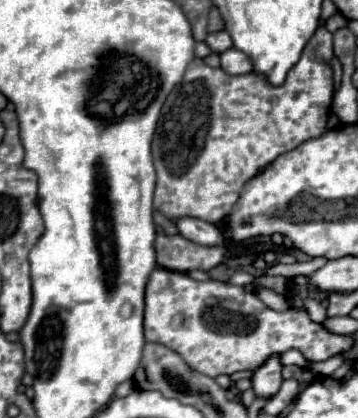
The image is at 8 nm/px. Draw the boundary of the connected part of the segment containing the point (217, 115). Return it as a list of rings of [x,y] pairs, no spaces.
[[[320,25],[302,51],[300,61],[290,69],[284,85],[280,87],[272,87],[256,73],[226,75],[222,69],[208,67],[202,59],[192,59],[184,73],[182,85],[174,87],[162,107],[162,117],[156,125],[152,141],[154,167],[158,175],[154,193],[156,211],[160,211],[170,221],[178,221],[182,217],[198,217],[210,223],[220,221],[238,201],[244,183],[262,167],[272,163],[278,155],[292,151],[306,139],[326,133],[326,121],[332,113],[330,109],[334,97],[330,69],[332,57],[332,33]]]

